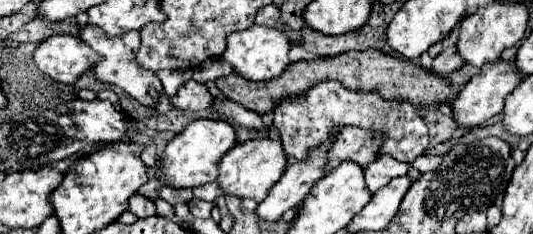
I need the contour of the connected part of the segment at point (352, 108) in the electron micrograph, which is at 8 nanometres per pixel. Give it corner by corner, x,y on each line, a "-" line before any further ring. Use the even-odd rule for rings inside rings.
334,80
320,82
314,88
306,90
302,96
290,96
282,100
274,110
272,124
280,132
280,140
284,144
286,154
296,160
306,160
308,150
328,140
334,128
344,128
344,126
358,126
358,128
380,130
388,134
382,152
406,164
412,164
414,158
424,154
428,148
428,128
424,120
416,114
416,108
412,104
384,100
378,92
358,92
358,90
354,92

